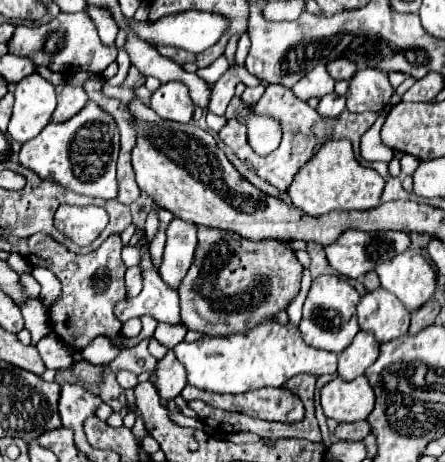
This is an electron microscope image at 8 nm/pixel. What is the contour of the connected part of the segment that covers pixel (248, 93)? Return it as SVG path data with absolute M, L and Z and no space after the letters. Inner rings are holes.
M260 84L257 87L247 87L243 92L241 99L247 104L256 104L265 92L266 87Z

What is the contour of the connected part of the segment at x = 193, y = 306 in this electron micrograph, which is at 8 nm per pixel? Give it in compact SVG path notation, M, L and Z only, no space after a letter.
M198 226L198 246L194 262L178 286L180 296L180 316L188 330L196 330L208 336L228 336L238 332L248 332L262 320L274 318L278 312L286 310L288 304L300 292L302 264L296 260L292 248L278 240L246 240L236 232L222 232L216 228Z

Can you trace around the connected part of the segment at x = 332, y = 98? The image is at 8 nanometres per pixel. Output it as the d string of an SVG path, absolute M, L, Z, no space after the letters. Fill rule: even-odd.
M330 92L330 94L326 94L326 96L320 98L316 110L318 110L320 116L330 116L330 118L334 118L334 116L338 116L344 108L346 108L346 98L344 98L344 96L338 96L336 92Z

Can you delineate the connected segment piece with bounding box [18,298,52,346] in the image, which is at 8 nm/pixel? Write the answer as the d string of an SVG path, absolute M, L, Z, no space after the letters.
M38 298L22 302L22 304L18 304L18 308L26 320L26 328L32 332L32 346L36 346L46 334L52 332L52 326L48 320L48 310Z

